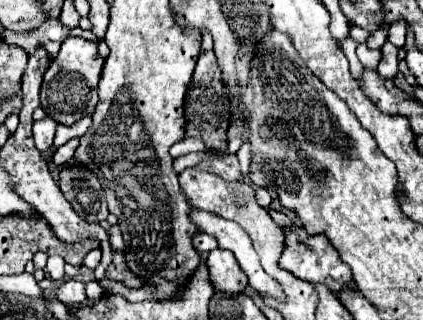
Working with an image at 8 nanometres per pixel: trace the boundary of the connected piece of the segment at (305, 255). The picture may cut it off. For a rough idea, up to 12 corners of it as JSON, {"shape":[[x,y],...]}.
{"shape":[[284,228],[280,266],[334,294],[354,282],[326,236]]}

